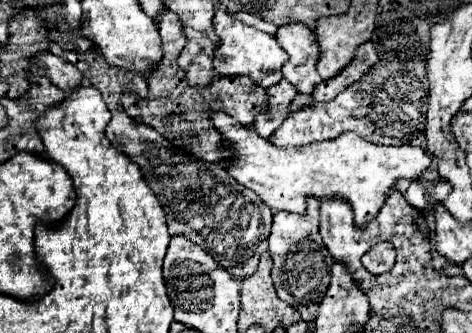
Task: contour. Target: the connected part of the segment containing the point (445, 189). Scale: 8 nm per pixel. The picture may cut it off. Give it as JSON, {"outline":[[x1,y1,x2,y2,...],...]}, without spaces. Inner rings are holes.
{"outline":[[448,182,438,183,431,195,429,196,429,201,443,201,451,192,451,185]]}

